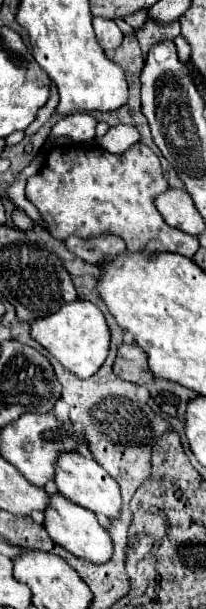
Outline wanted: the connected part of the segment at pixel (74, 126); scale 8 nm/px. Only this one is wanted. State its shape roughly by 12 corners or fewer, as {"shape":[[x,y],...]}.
{"shape":[[87,113],[65,115],[53,125],[47,147],[59,137],[95,139],[97,119]]}

